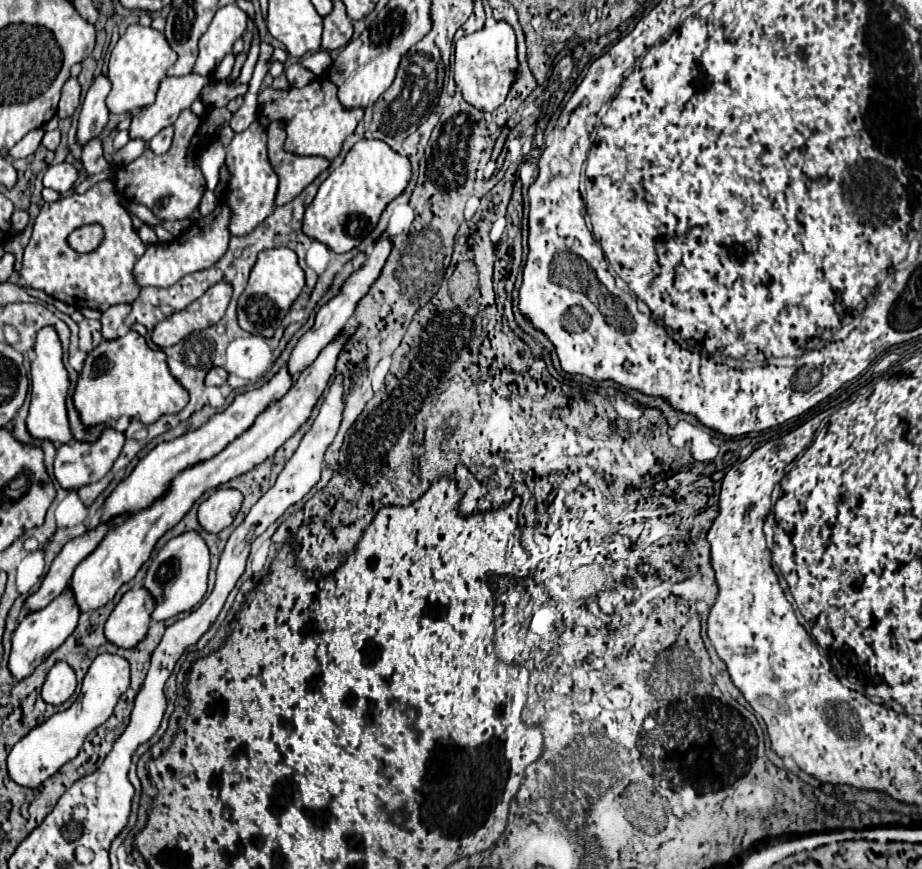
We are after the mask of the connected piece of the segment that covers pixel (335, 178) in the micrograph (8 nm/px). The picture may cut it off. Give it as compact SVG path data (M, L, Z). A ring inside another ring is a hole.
M360 140L346 154L342 166L330 172L304 214L304 234L334 252L350 252L378 224L382 210L398 198L410 182L410 160L382 140Z

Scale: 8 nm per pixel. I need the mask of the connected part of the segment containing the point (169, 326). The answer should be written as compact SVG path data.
M228 282L214 284L204 292L204 296L194 300L190 306L156 324L152 330L152 342L158 348L166 348L180 342L194 330L204 330L216 324L224 316L230 296L232 284Z

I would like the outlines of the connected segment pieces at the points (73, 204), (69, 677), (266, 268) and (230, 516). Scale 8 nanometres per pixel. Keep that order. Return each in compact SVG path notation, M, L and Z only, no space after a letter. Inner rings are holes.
M110 180L94 184L84 194L70 194L52 204L44 204L34 222L34 232L24 248L20 276L26 286L44 290L48 296L62 300L74 308L108 310L114 304L132 304L140 292L134 282L132 268L146 252L138 230L132 226L130 214L120 206L120 198ZM82 224L102 224L106 238L88 254L78 254L66 242L68 234Z
M56 662L52 670L46 676L46 682L42 686L42 698L48 704L60 706L66 702L76 690L76 674L66 662Z
M274 248L274 250L260 252L260 256L250 272L248 286L238 302L240 328L250 334L256 334L256 336L272 338L274 332L278 330L278 326L282 324L284 316L288 314L290 306L298 298L302 286L304 286L304 272L298 266L296 252L292 252L290 248Z
M218 488L208 500L200 504L198 522L208 532L220 532L228 528L242 506L242 492L236 488Z

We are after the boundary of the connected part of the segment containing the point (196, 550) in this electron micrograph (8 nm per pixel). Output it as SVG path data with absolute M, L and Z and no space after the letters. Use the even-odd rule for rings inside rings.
M190 530L166 542L166 546L152 560L148 574L144 578L144 588L148 588L150 594L156 598L156 610L152 614L152 620L166 620L192 610L206 594L208 570L210 552L198 532Z

